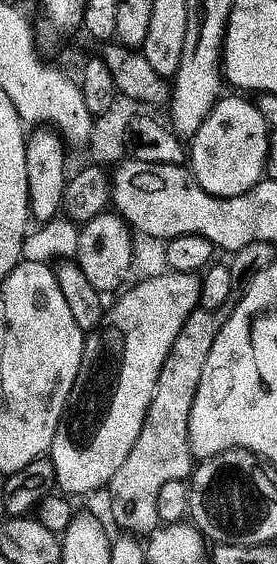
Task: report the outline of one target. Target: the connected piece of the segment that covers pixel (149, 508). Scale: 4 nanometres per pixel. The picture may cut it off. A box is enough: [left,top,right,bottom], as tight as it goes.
[110,310,224,538]

